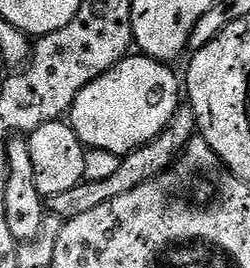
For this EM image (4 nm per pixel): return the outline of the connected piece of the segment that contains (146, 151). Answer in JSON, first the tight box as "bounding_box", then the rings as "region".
{"bounding_box":[48,104,196,219],"region":[[[179,104],[174,117],[148,143],[144,143],[139,149],[133,149],[122,158],[120,168],[114,172],[109,179],[103,179],[101,183],[92,183],[91,181],[82,181],[76,187],[71,187],[68,191],[60,191],[60,195],[52,195],[48,199],[48,209],[51,214],[54,213],[61,219],[69,219],[76,215],[84,215],[88,211],[93,211],[100,207],[100,203],[108,203],[108,199],[116,199],[116,195],[124,195],[132,191],[132,187],[140,187],[140,183],[148,183],[156,177],[161,177],[173,166],[174,162],[181,157],[182,152],[188,147],[188,143],[196,136],[196,126],[194,124],[194,112],[191,111],[189,104]]]}

